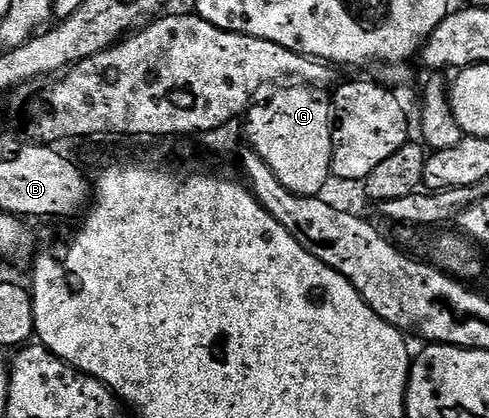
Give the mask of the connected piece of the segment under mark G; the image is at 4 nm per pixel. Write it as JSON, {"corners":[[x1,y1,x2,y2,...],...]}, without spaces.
{"corners":[[286,87,278,90,283,92,275,91,275,96,267,104,255,103,245,113,246,136,250,139,247,141,249,147,260,154,264,162,268,162,276,178,288,190,292,190,297,196,318,196,326,179,331,179,332,176,332,104,327,97,325,100,318,93,321,91,317,87]]}

